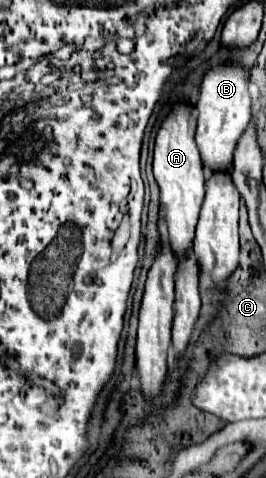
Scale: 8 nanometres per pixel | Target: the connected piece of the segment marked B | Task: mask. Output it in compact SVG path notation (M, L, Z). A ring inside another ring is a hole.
M224 64L206 72L198 98L198 128L196 144L202 156L206 174L228 172L234 162L234 150L242 132L250 124L250 94L248 94L248 74L234 64Z

